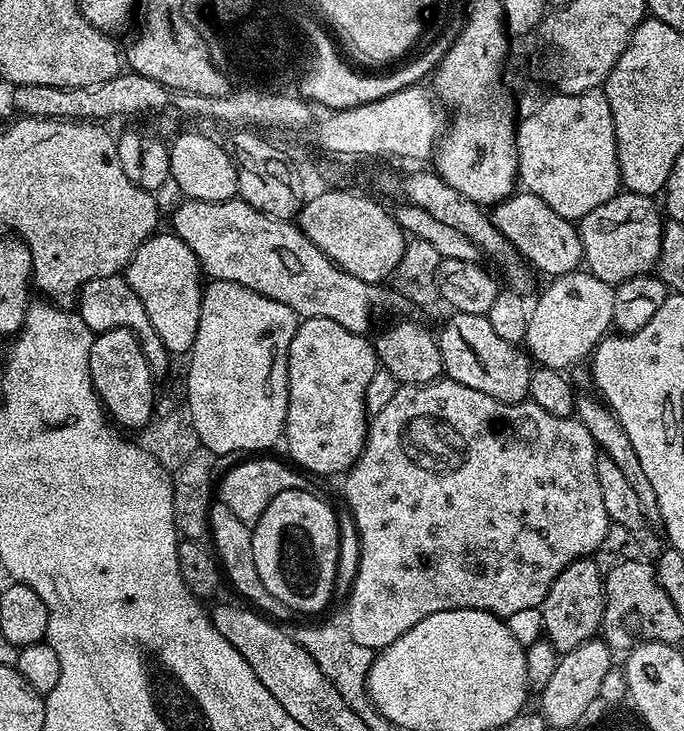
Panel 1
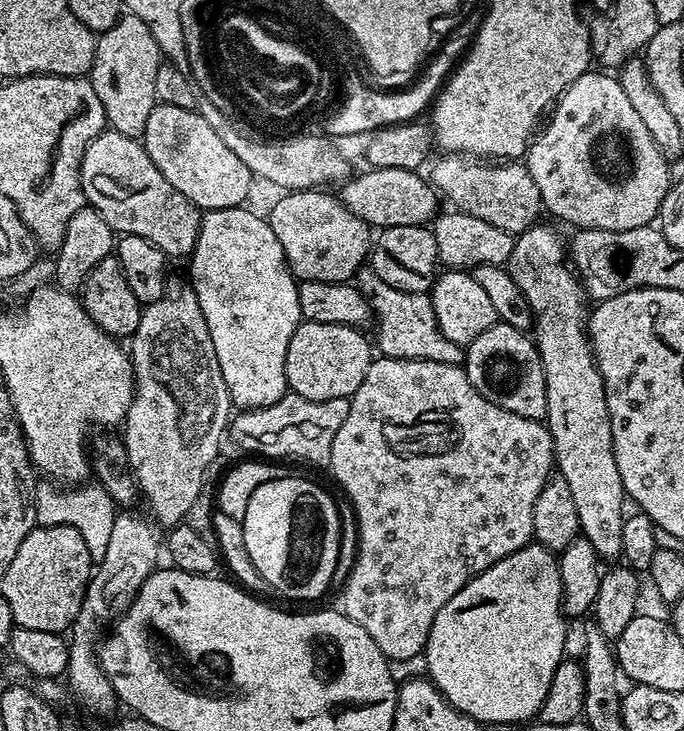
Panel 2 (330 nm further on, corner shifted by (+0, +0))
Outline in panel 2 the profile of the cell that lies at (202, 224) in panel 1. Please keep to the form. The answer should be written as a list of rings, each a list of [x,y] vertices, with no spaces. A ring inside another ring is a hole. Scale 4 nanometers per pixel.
[[[111,130],[99,132],[78,163],[85,201],[106,218],[113,233],[146,238],[168,258],[191,257],[200,233],[201,209],[162,178],[162,170],[150,162],[150,154],[137,137]]]

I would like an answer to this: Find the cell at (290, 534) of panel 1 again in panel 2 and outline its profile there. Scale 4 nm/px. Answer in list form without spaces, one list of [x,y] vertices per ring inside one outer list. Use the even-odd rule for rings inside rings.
[[[282,474],[278,479],[266,482],[266,486],[258,486],[258,490],[254,490],[254,495],[250,497],[250,506],[246,506],[246,518],[242,523],[246,534],[246,550],[250,550],[250,562],[254,562],[258,574],[262,574],[262,578],[273,593],[281,592],[292,600],[316,600],[327,590],[328,583],[336,572],[336,563],[340,560],[340,512],[336,509],[335,502],[314,481],[303,480],[300,476]]]

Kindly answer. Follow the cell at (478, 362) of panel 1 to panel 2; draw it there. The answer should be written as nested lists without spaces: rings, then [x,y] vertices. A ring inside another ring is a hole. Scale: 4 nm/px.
[[[368,266],[361,267],[356,273],[354,283],[372,311],[374,325],[376,324],[374,344],[380,356],[447,364],[460,364],[463,361],[465,349],[450,338],[446,338],[446,334],[442,334],[438,318],[434,314],[432,297],[428,292],[394,290],[394,286],[386,286],[386,282],[382,282],[382,278],[378,278],[378,274],[374,274]]]

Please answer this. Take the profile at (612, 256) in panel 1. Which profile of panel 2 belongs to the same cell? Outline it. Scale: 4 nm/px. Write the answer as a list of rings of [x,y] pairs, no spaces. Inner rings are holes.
[[[444,154],[432,168],[430,183],[441,197],[449,200],[451,207],[458,212],[465,212],[474,218],[482,218],[482,222],[490,222],[490,226],[498,226],[498,230],[519,234],[527,228],[533,228],[541,219],[542,205],[538,186],[534,186],[534,178],[530,178],[527,167],[520,162],[485,162],[463,154]]]

